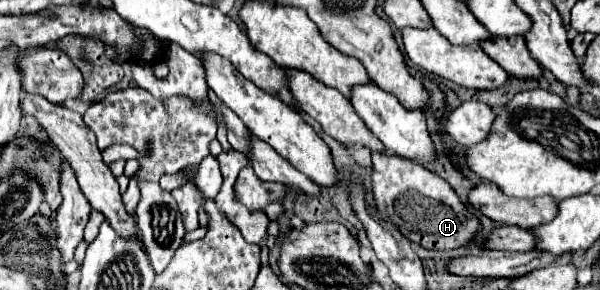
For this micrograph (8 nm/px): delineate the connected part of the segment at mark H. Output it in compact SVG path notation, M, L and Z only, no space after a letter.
M372 153L372 191L378 203L378 213L384 221L390 221L410 241L420 243L432 251L454 251L466 247L470 237L480 231L480 221L466 203L462 203L448 181L428 171L426 167L400 159L396 155Z

